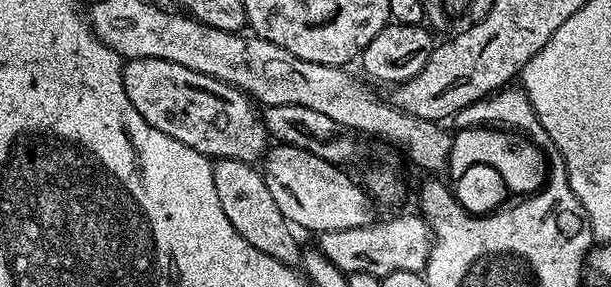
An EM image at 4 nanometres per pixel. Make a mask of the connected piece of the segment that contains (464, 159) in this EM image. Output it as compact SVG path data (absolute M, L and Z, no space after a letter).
M466 126L458 130L452 138L448 174L453 177L475 161L493 163L501 173L503 181L510 184L510 190L517 195L530 195L538 192L546 182L549 170L542 148L526 136L490 126Z

